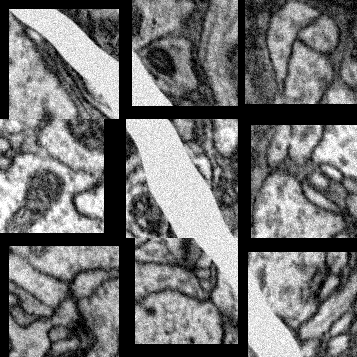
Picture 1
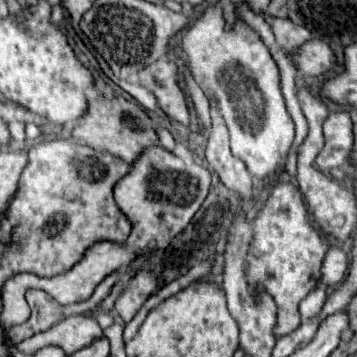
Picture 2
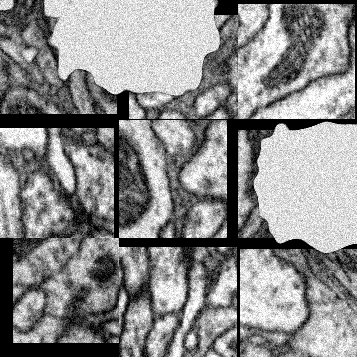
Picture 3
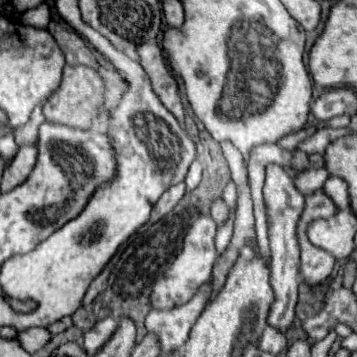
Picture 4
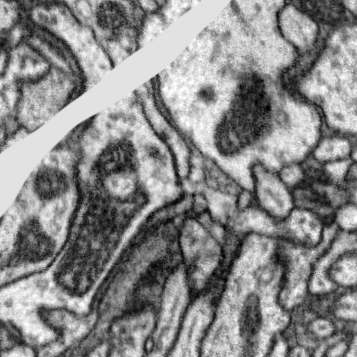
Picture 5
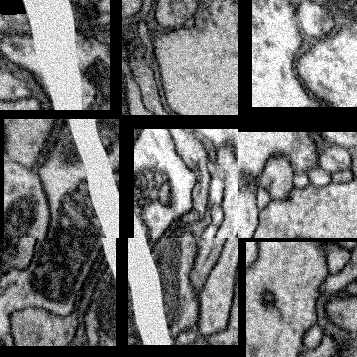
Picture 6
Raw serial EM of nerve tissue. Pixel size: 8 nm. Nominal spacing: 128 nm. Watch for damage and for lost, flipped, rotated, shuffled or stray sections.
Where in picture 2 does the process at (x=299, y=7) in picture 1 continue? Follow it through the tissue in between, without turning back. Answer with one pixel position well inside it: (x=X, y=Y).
(x=289, y=37)

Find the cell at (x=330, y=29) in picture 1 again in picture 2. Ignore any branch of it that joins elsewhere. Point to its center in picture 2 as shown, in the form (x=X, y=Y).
(x=314, y=58)

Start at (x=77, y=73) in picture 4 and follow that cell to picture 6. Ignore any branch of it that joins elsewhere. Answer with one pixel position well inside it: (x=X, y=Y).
(x=26, y=130)

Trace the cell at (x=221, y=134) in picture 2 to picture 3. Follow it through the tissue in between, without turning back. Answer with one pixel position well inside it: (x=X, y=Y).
(x=1, y=212)

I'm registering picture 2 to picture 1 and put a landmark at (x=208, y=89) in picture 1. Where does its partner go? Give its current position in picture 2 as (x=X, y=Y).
(x=213, y=109)

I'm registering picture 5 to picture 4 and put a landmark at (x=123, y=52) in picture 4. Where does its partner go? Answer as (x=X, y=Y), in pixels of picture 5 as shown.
(x=107, y=57)

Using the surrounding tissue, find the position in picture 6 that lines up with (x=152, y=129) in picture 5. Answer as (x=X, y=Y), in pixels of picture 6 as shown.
(x=183, y=150)

